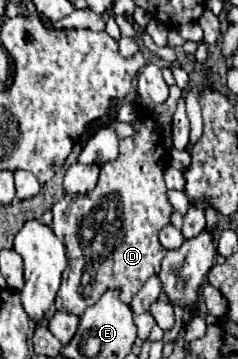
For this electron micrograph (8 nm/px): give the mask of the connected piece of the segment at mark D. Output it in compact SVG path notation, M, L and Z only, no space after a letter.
M148 111L140 113L140 119L136 119L132 125L136 127L136 135L120 139L120 155L116 161L108 161L102 165L98 185L84 195L64 195L52 207L52 231L56 233L56 237L62 237L68 257L66 279L62 279L60 291L56 295L58 311L82 315L84 309L94 305L106 289L114 287L122 287L122 301L130 303L130 299L138 293L144 281L160 273L160 261L164 259L166 249L158 241L158 231L170 223L170 213L174 211L166 199L166 185L162 179L166 167L166 151L162 145L162 137L152 131L154 121Z

